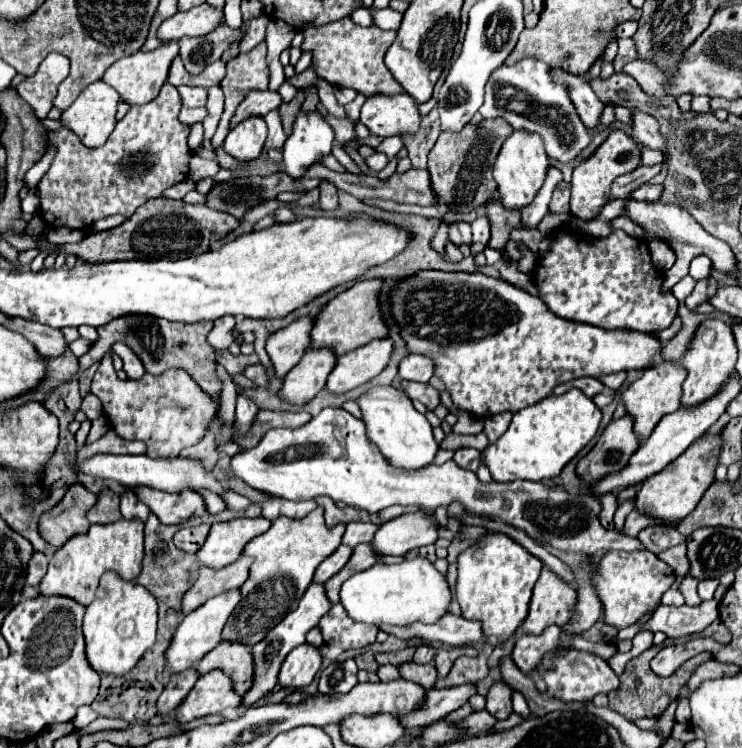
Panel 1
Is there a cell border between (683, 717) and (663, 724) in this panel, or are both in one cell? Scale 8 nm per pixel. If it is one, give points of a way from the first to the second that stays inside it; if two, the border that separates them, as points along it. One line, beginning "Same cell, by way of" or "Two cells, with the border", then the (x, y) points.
Two cells, with the border (676, 723), (675, 713), (678, 705), (678, 700), (680, 698), (687, 697)

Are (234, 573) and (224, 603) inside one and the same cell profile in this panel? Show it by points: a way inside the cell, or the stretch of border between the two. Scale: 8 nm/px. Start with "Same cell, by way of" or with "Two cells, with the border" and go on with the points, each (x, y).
Two cells, with the border (183, 616), (190, 614), (199, 606), (205, 604), (207, 600), (227, 592), (227, 590), (240, 589)

